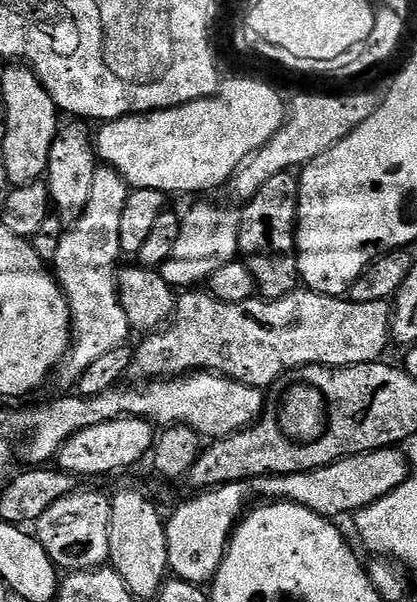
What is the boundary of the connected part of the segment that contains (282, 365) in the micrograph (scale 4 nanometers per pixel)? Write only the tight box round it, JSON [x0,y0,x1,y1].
[129,290,392,389]

